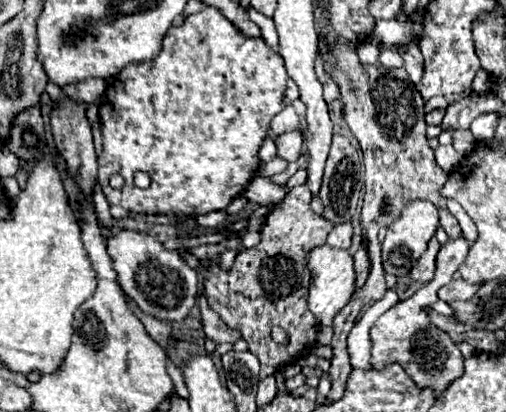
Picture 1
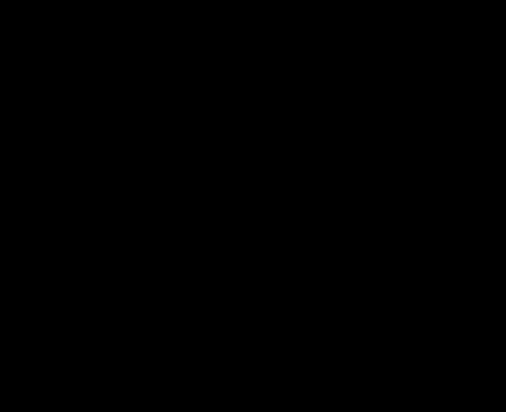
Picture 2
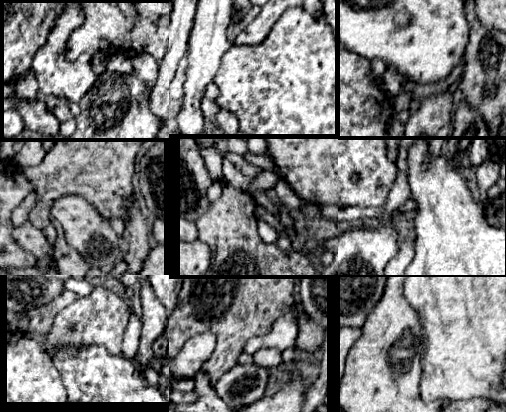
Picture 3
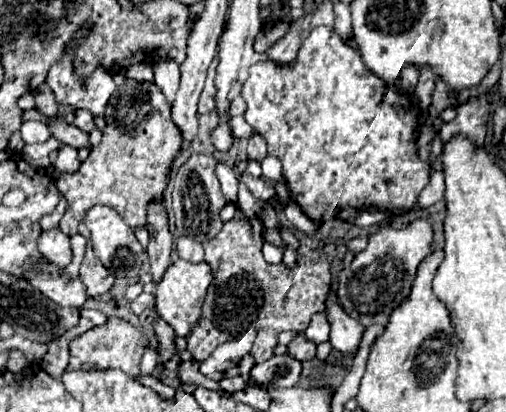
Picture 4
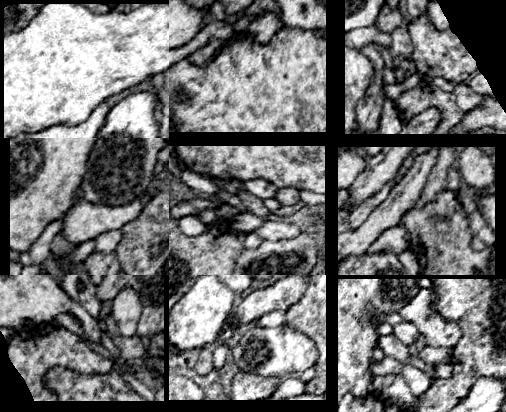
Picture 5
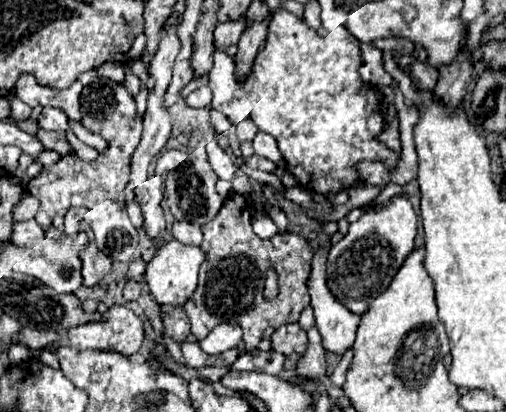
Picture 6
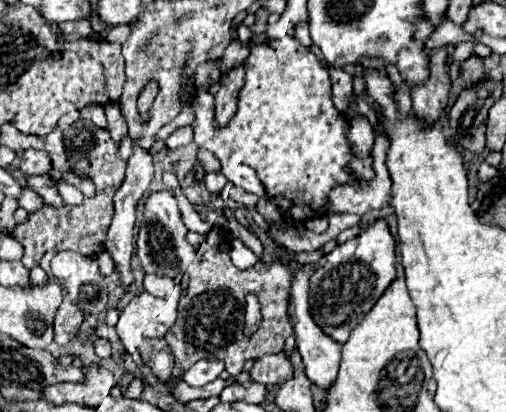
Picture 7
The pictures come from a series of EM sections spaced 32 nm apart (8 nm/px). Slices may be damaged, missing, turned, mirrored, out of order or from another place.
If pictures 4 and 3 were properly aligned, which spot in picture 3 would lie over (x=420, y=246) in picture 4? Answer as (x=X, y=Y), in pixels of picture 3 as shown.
(x=389, y=246)

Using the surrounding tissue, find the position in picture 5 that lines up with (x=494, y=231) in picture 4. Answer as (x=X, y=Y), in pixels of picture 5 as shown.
(x=100, y=44)

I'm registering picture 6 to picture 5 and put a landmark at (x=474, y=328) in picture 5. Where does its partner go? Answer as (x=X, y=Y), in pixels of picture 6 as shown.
(x=19, y=56)

